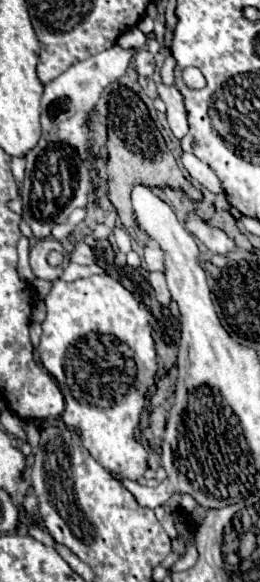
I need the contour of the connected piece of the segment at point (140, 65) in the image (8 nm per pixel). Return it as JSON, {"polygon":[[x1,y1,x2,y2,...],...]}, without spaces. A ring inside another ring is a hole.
{"polygon":[[140,48,134,56,136,60,136,72,142,78,150,78,156,70,156,62,154,62,154,54,150,54,146,48]]}

